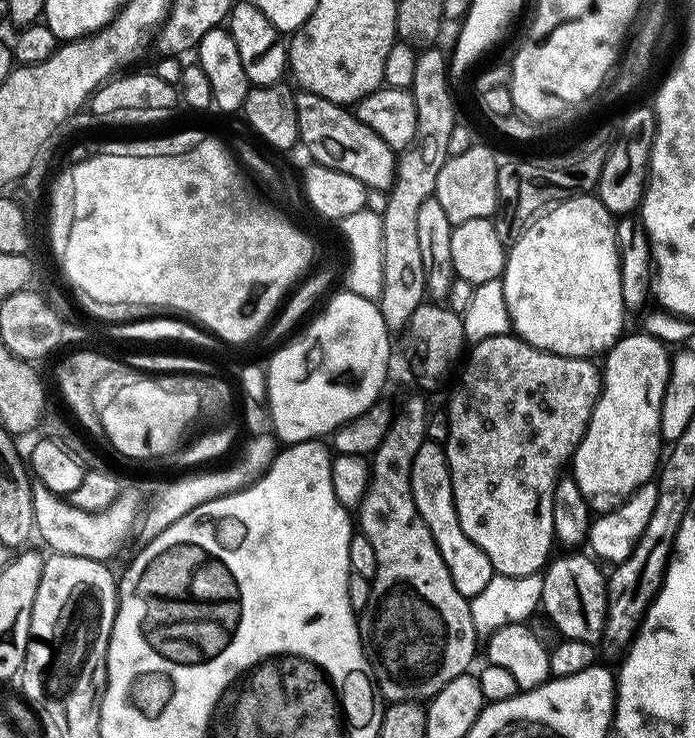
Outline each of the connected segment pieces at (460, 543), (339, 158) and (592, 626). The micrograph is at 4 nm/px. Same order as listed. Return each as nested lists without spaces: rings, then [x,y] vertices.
[[[425,439],[424,444],[418,446],[418,454],[414,454],[412,463],[412,493],[414,506],[418,506],[418,514],[422,514],[422,522],[426,522],[430,530],[438,546],[438,554],[442,554],[442,562],[446,562],[446,570],[450,570],[454,590],[469,598],[482,593],[494,573],[490,558],[486,558],[486,554],[482,554],[482,550],[478,550],[478,546],[474,546],[470,538],[466,538],[462,522],[458,522],[458,510],[454,506],[454,490],[443,443]]]
[[[313,92],[295,93],[298,114],[299,143],[312,155],[315,163],[350,174],[368,188],[387,193],[396,181],[397,153],[370,126],[366,126],[351,111]]]
[[[557,555],[543,569],[544,585],[540,600],[543,615],[558,626],[563,639],[599,645],[608,613],[608,581],[605,573],[600,573],[601,565],[591,555],[564,555],[568,556]]]

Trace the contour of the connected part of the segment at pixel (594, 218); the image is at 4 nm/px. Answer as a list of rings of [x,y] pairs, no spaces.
[[[585,194],[575,196],[569,200],[559,201],[555,206],[549,207],[543,214],[535,217],[532,223],[521,231],[518,242],[507,249],[507,260],[502,275],[502,283],[511,331],[520,339],[526,341],[531,348],[541,348],[544,352],[553,352],[559,356],[596,358],[596,355],[599,357],[601,354],[607,353],[609,348],[615,346],[617,340],[625,331],[624,316],[626,317],[626,309],[622,302],[620,249],[616,247],[616,224],[612,213],[606,210],[604,203],[595,195]]]

